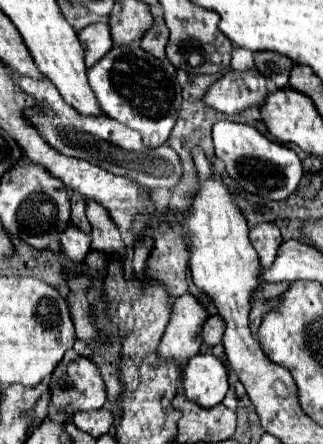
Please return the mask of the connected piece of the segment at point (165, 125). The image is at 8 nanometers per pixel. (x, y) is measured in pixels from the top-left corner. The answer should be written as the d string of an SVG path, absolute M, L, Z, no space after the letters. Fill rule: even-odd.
M137 42L129 46L113 46L103 60L87 68L87 78L109 118L137 130L147 148L157 148L167 142L181 104L181 86L177 84L175 68L167 58L157 60L149 52L141 50Z

